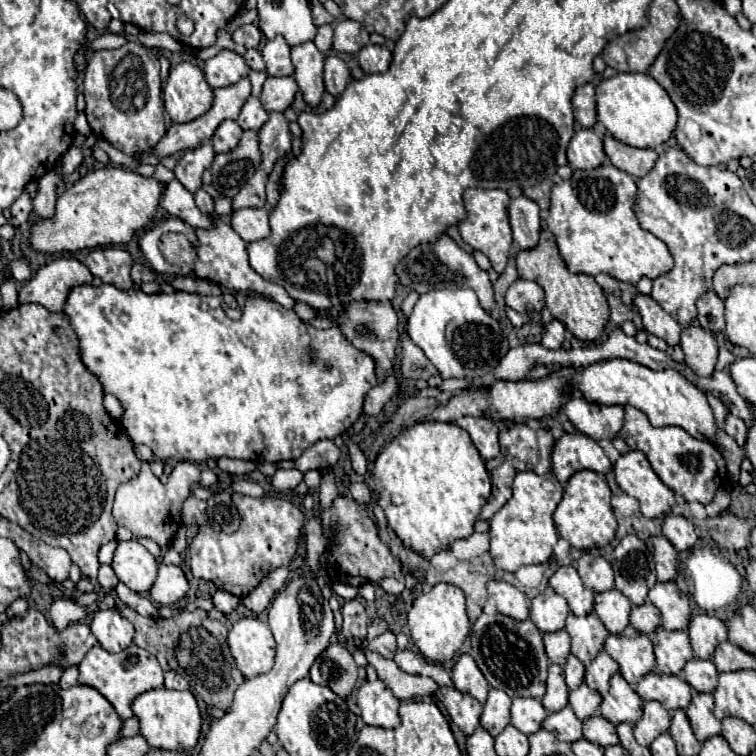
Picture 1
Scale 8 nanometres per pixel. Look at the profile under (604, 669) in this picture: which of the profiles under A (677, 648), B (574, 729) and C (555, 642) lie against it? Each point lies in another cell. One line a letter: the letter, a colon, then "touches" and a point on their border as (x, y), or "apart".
A: apart
B: apart
C: apart

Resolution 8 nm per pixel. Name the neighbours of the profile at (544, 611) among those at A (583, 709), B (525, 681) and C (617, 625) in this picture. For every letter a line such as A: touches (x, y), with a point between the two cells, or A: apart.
A: apart
B: touches (535, 625)
C: apart

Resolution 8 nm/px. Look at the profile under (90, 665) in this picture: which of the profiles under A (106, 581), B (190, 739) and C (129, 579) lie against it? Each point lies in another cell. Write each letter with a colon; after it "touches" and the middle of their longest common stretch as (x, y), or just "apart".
A: apart
B: touches (139, 695)
C: apart

